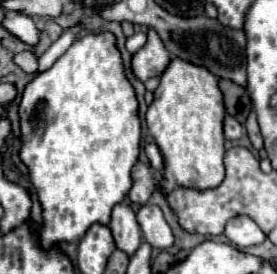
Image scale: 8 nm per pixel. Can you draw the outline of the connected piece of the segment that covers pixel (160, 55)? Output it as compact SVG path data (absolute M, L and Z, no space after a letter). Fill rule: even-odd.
M149 31L147 45L133 55L131 65L133 73L141 81L147 81L149 77L161 77L161 73L167 69L169 63L171 63L169 51L165 51L165 45L161 43L161 39L157 39L157 33Z

